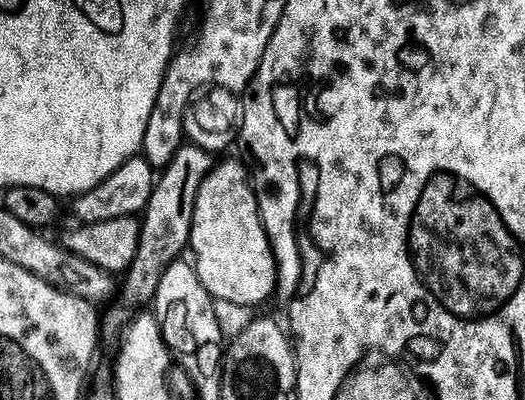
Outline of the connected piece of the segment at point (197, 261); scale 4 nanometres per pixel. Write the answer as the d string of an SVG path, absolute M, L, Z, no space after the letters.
M226 159L223 163L215 162L204 181L200 181L200 189L196 193L192 209L194 223L190 227L188 247L191 252L194 250L192 262L200 277L200 285L208 289L215 301L219 304L231 303L234 307L254 307L257 303L264 302L269 295L275 294L278 269L274 262L274 249L262 224L262 212L258 206L258 197L252 186L247 164L242 163L237 163L234 159Z

